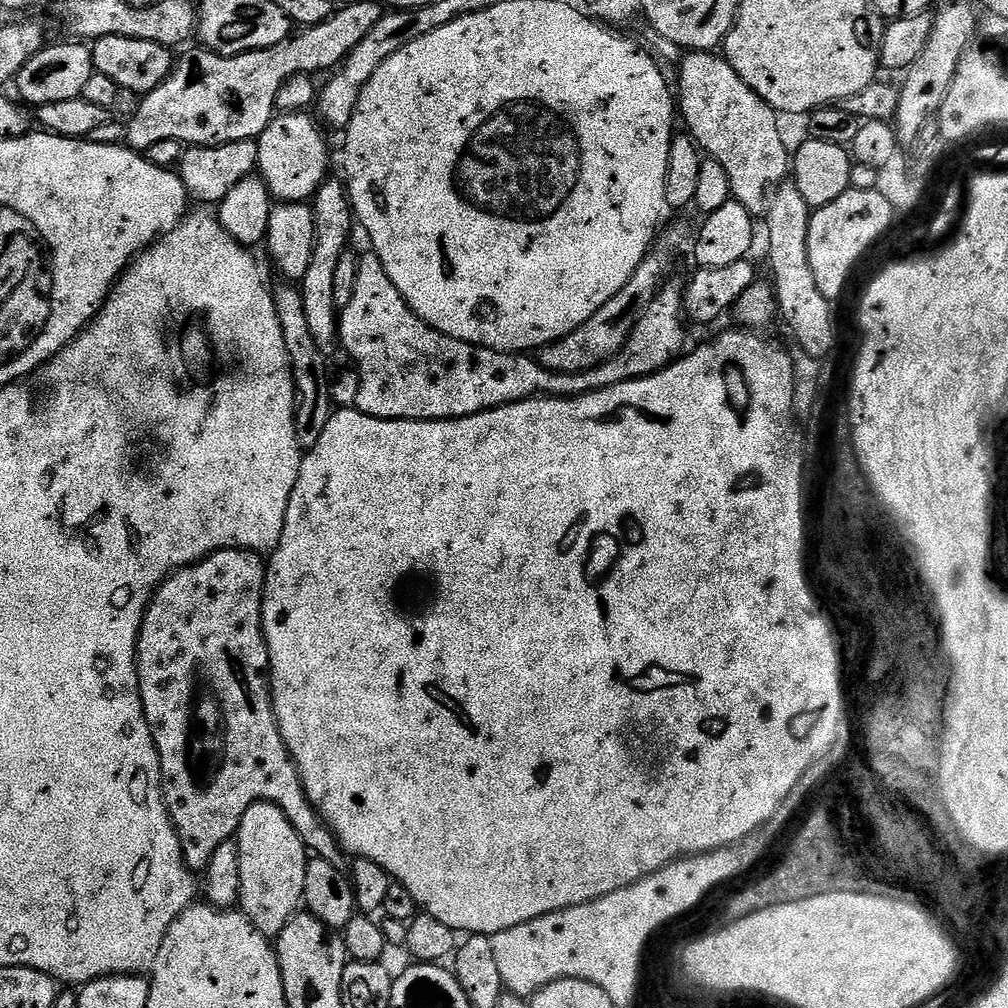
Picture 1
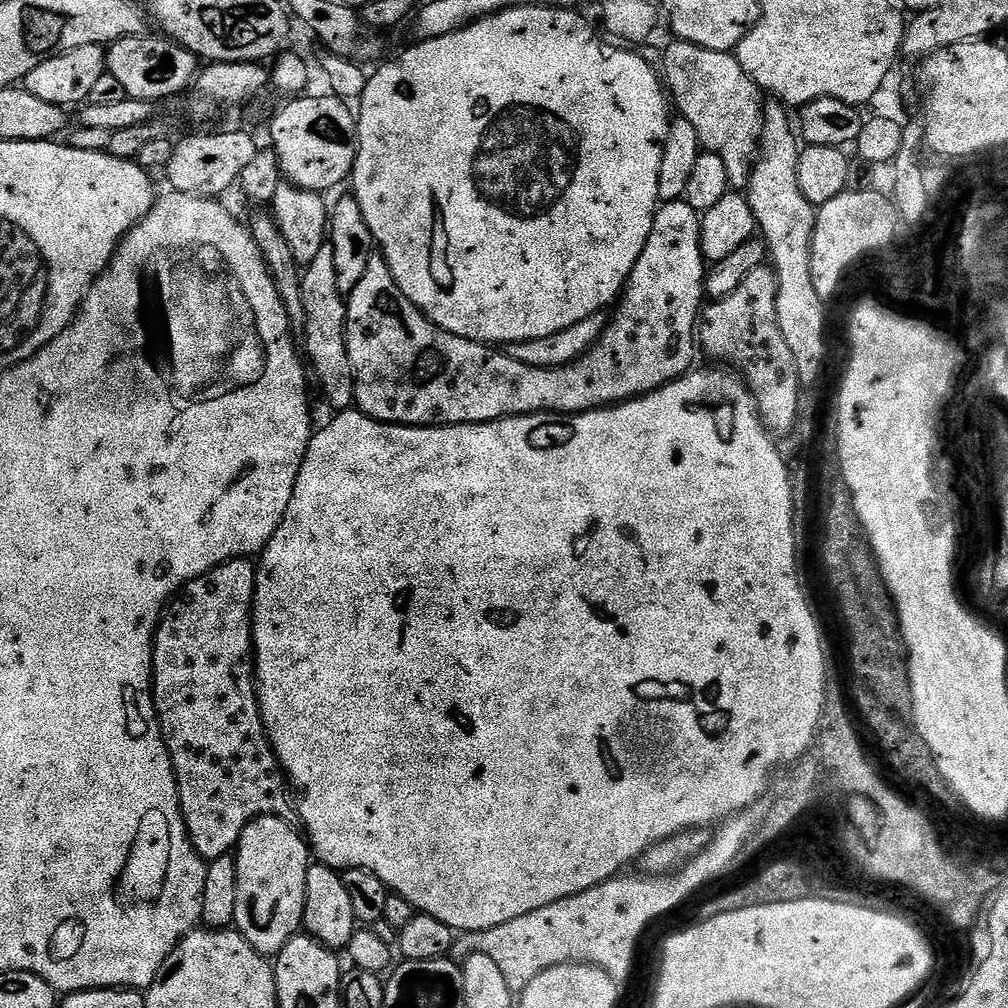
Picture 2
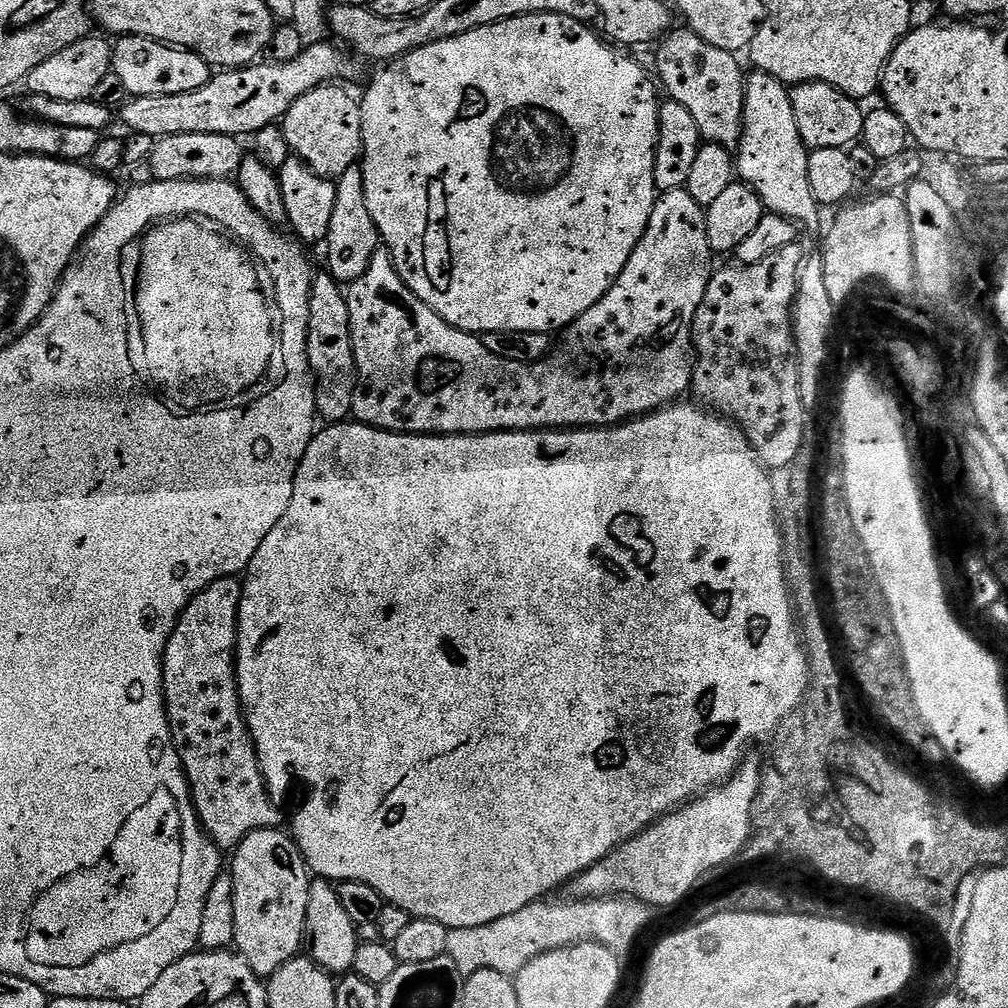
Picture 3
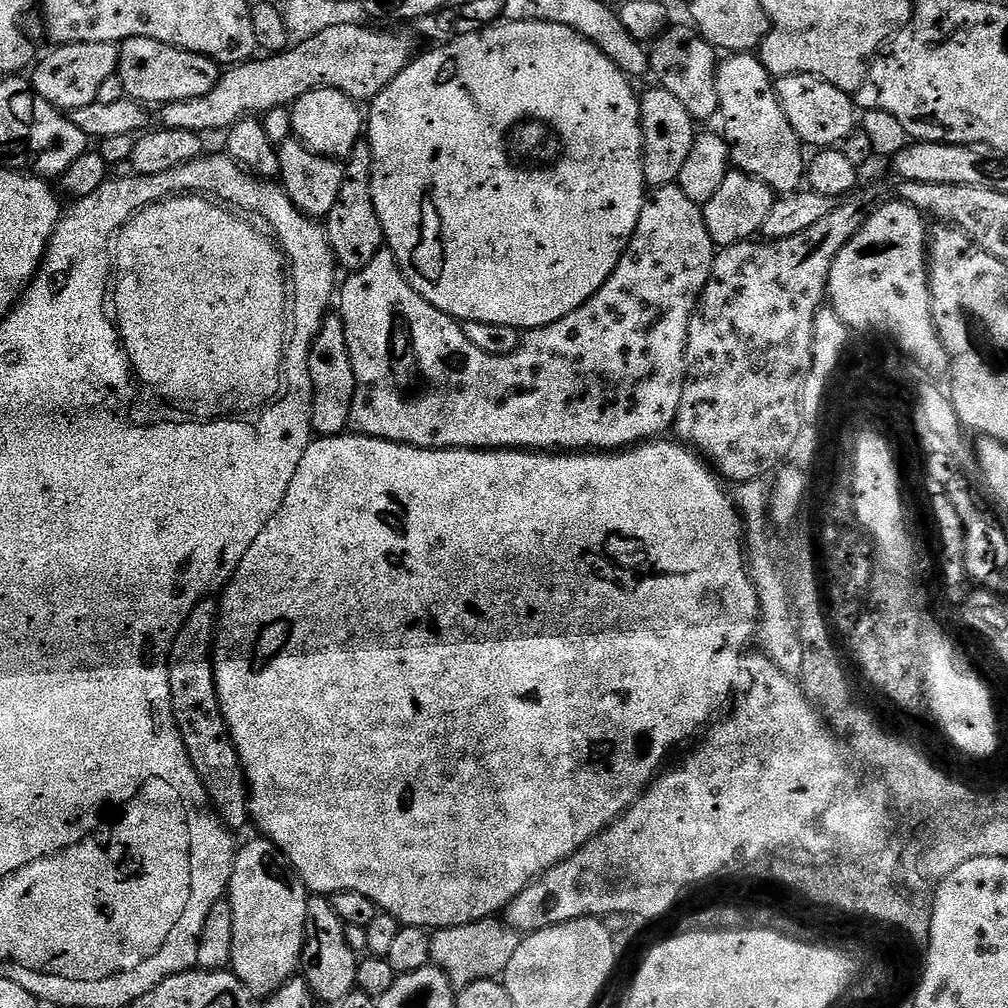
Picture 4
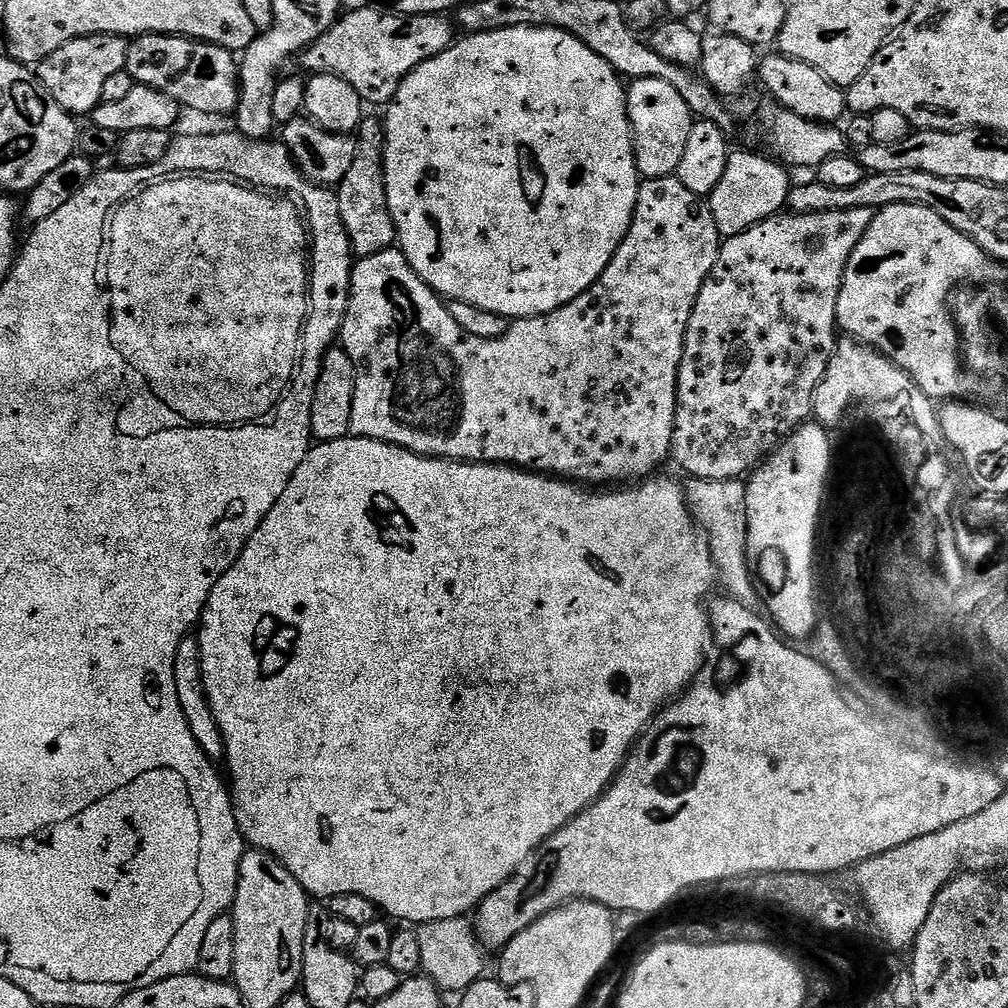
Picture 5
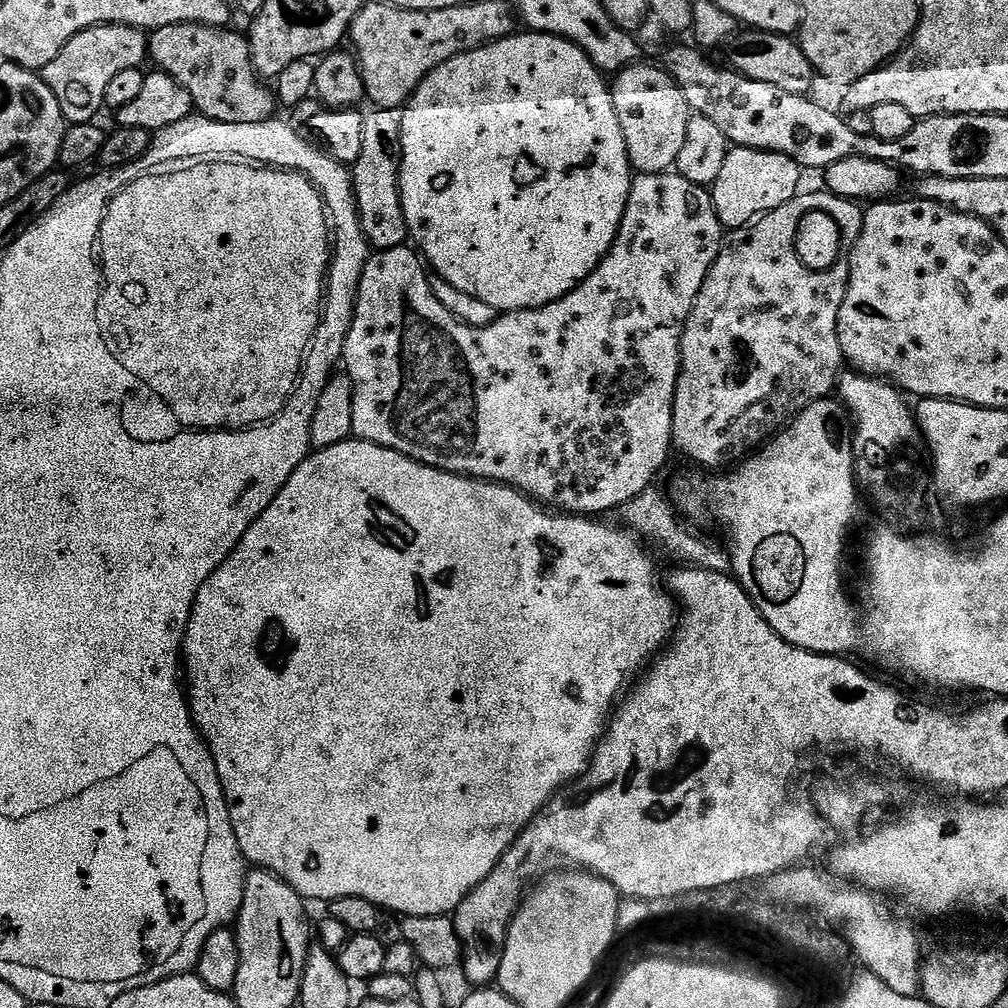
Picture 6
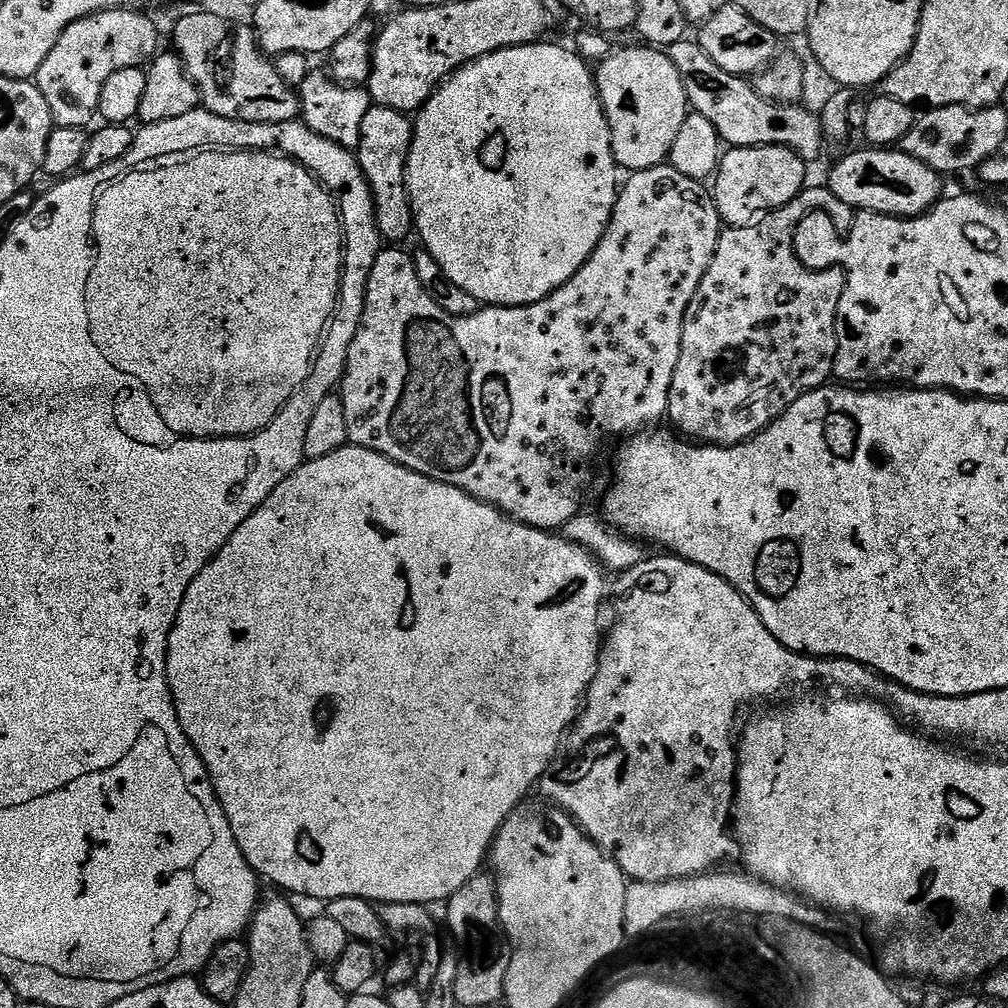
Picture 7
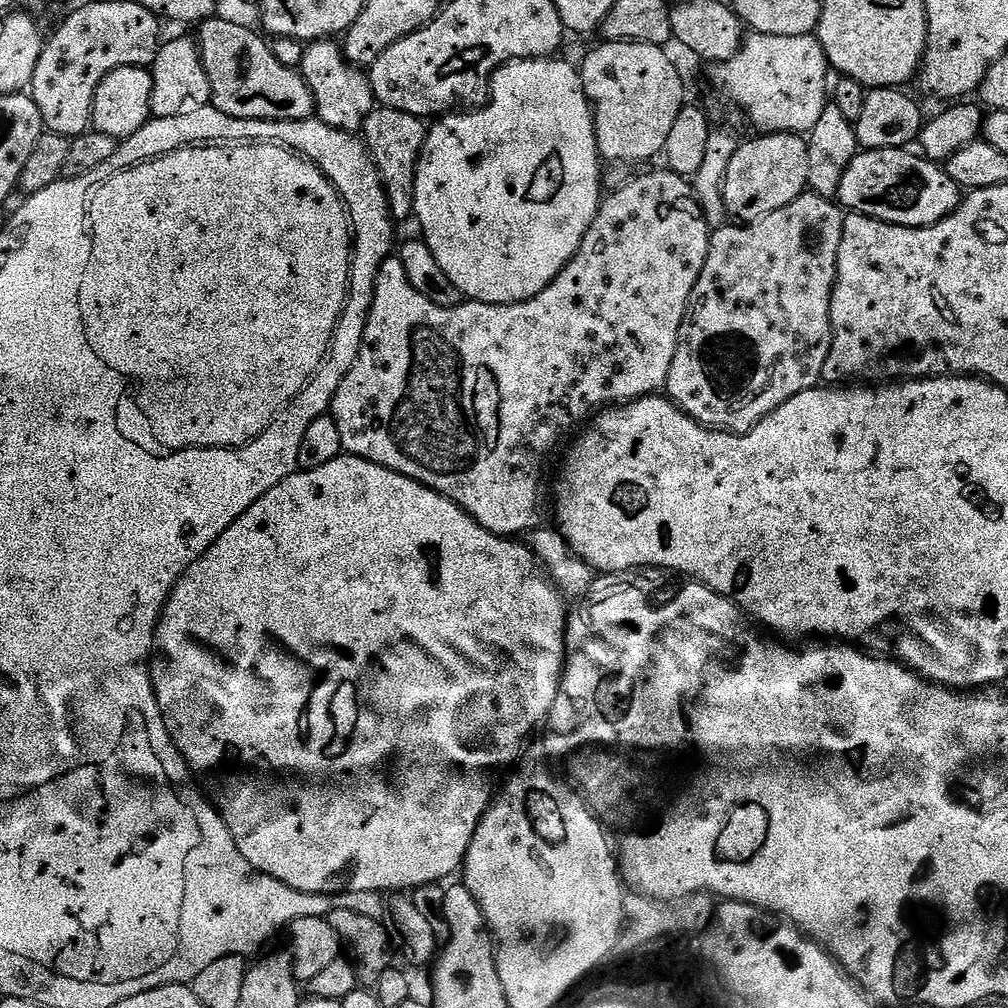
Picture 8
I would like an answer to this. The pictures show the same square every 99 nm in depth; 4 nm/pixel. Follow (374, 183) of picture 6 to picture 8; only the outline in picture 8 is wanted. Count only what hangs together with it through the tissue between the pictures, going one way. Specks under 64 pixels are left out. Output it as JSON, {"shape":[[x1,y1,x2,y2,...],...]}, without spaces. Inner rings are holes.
{"shape":[[376,106,364,120,362,143,372,161,372,167,384,185,384,196,388,200,388,212,393,221,400,222,413,215,412,190,416,181,416,161,424,146,425,135,425,121,402,110]]}

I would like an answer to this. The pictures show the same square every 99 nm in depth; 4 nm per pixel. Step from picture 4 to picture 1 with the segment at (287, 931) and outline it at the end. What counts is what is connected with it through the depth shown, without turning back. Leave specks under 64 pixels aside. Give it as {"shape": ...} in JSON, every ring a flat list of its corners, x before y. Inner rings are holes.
{"shape":[[276,804,250,806,234,839,242,870,239,911,263,936,275,938,301,911,310,853,290,818]]}

